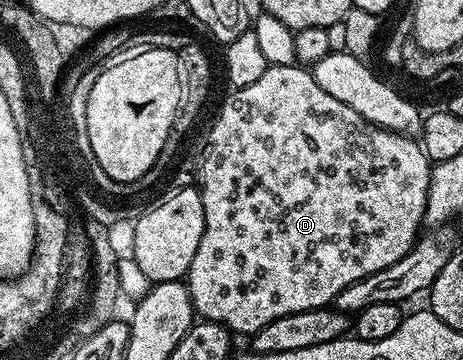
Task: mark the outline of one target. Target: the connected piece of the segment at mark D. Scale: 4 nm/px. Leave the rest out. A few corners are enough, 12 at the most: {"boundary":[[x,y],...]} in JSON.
{"boundary":[[271,64],[208,128],[195,313],[249,338],[420,239],[432,161]]}

